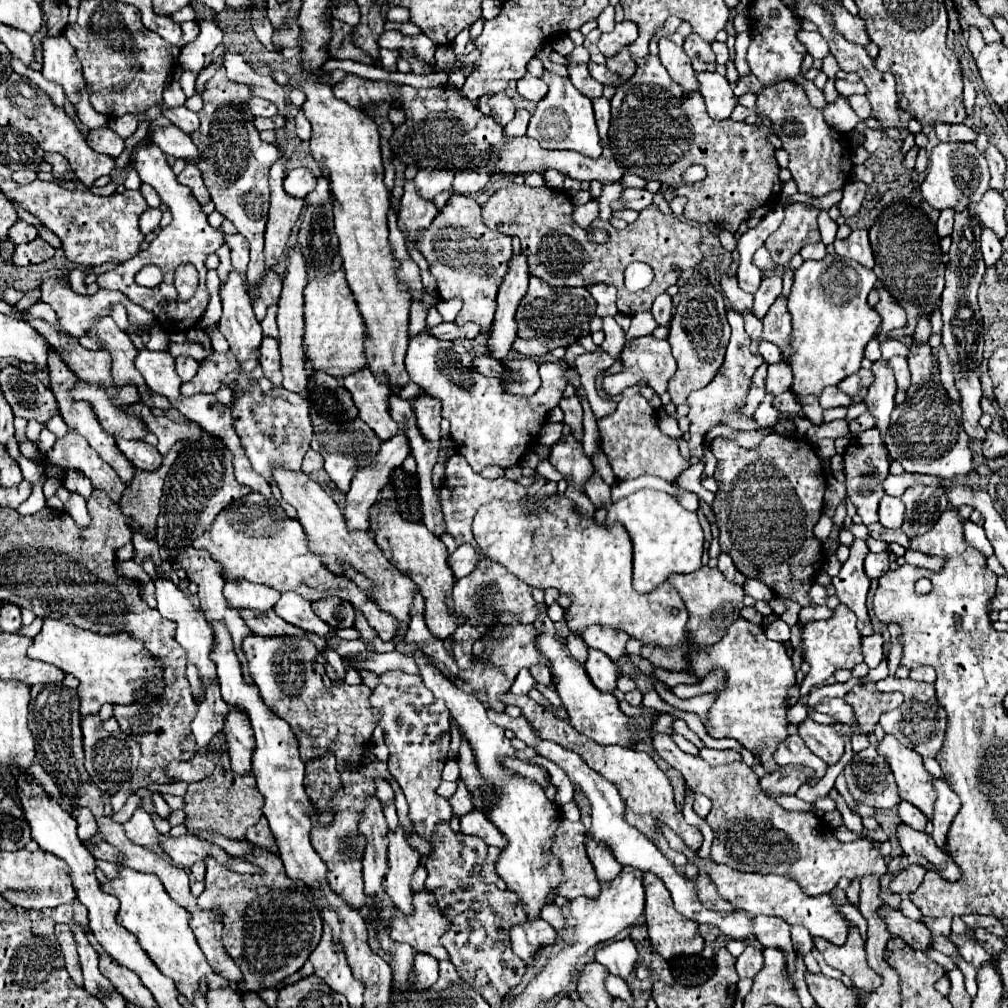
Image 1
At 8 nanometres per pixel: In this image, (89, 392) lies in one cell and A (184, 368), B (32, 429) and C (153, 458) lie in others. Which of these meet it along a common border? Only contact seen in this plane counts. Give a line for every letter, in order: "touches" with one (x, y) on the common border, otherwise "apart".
A: apart
B: apart
C: touches (128, 439)

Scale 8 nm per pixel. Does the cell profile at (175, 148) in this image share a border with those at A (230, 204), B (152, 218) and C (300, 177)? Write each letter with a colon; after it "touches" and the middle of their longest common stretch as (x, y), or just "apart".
A: touches (195, 146)
B: apart
C: apart

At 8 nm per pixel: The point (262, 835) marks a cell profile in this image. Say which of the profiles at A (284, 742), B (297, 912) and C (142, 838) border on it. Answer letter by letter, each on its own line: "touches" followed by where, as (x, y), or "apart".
A: touches (272, 833)
B: touches (266, 849)
C: apart

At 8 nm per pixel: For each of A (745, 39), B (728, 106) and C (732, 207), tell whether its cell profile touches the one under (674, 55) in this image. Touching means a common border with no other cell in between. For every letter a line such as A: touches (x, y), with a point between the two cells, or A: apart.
A: apart
B: touches (698, 81)
C: touches (671, 77)

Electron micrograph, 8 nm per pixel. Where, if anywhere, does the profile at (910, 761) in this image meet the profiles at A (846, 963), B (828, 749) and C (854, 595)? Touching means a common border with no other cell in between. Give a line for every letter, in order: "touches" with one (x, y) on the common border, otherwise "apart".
A: apart
B: apart
C: apart

